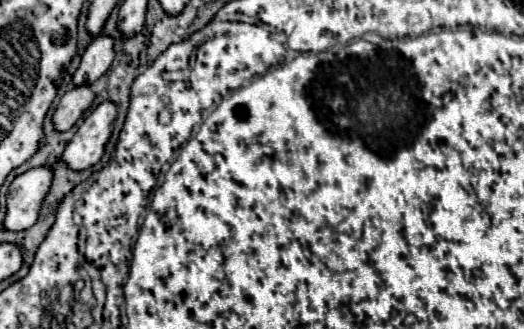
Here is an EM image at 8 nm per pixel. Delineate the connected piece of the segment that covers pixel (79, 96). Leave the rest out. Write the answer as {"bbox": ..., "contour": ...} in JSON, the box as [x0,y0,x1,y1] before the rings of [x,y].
{"bbox":[54,83,96,131],"contour":[[[88,83],[66,91],[64,97],[60,99],[60,105],[54,111],[56,129],[60,129],[60,131],[70,129],[82,117],[82,113],[92,105],[94,97],[96,97],[96,93],[92,91],[92,87]]]}

